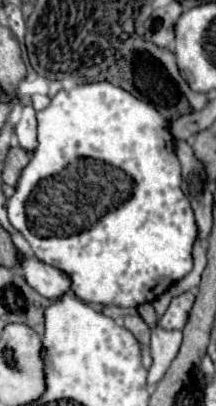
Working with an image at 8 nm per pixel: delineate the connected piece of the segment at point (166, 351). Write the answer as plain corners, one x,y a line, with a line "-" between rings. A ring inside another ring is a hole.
157,326
151,332
151,358
153,358
153,364
151,364
149,376
147,376
149,388
153,388
163,378
169,364
177,356
179,346
181,346
181,332
179,330
163,330
163,328

